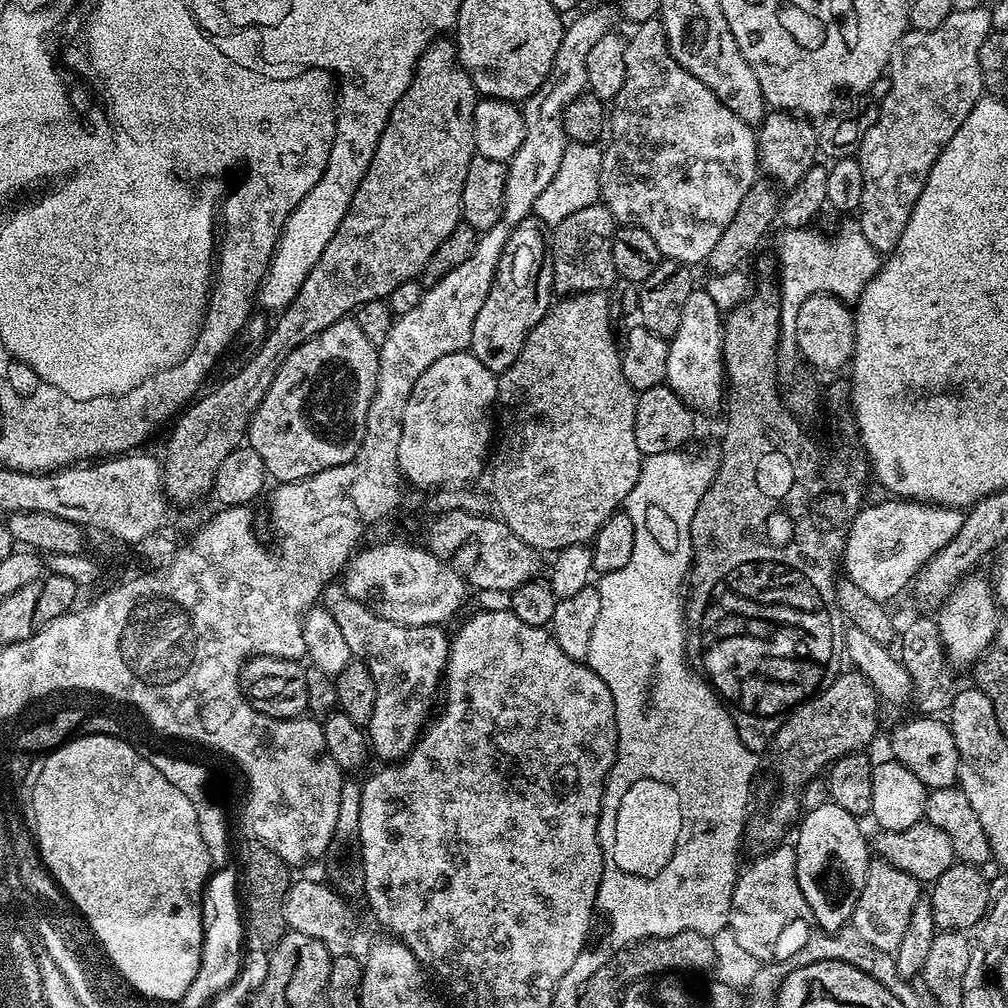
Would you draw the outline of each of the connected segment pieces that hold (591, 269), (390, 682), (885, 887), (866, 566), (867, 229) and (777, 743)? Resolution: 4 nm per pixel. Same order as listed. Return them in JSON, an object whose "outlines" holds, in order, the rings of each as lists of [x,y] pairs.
{"outlines":[[[[603,202],[582,206],[550,232],[552,291],[561,297],[578,292],[607,293],[618,277],[614,270],[614,234],[618,221]]],[[[332,582],[324,589],[322,606],[334,618],[334,622],[338,622],[342,635],[346,637],[346,646],[350,646],[353,657],[366,658],[368,669],[371,670],[376,683],[374,714],[366,726],[366,735],[370,741],[371,751],[375,755],[377,752],[384,762],[403,761],[417,740],[420,739],[420,733],[429,723],[430,713],[433,711],[432,695],[435,692],[437,695],[441,691],[444,667],[448,664],[449,633],[444,633],[444,628],[440,626],[408,627],[388,621],[377,615],[364,602],[348,596],[343,583],[340,582]]],[[[879,858],[869,859],[866,870],[866,886],[862,886],[862,894],[858,894],[858,902],[852,911],[850,926],[870,946],[878,946],[878,950],[886,950],[895,954],[899,950],[899,943],[910,924],[910,916],[915,903],[922,896],[921,881],[915,880],[906,870],[898,870],[898,866],[890,866],[890,862]]],[[[903,498],[884,499],[888,500],[861,507],[850,526],[842,553],[842,568],[849,580],[881,602],[887,601],[887,596],[898,595],[903,588],[905,591],[916,571],[962,530],[965,518],[958,508]]],[[[987,7],[953,11],[938,30],[905,32],[892,51],[892,59],[886,69],[890,78],[890,94],[879,101],[880,113],[875,113],[870,130],[866,130],[858,142],[858,159],[862,166],[862,202],[858,209],[858,223],[862,234],[866,234],[866,242],[870,242],[876,252],[891,254],[896,251],[898,238],[902,238],[902,230],[906,230],[906,222],[910,222],[914,202],[918,202],[918,194],[922,194],[938,154],[942,154],[946,142],[958,134],[958,126],[966,122],[966,114],[970,114],[985,95],[982,70],[978,70],[978,54],[991,31],[992,14]]],[[[847,670],[837,678],[833,684],[825,683],[811,698],[803,704],[796,705],[791,712],[783,717],[780,729],[776,736],[771,737],[770,744],[776,747],[776,772],[780,775],[780,793],[776,796],[776,801],[768,808],[765,816],[753,815],[744,825],[743,843],[752,851],[752,854],[763,854],[771,852],[773,848],[781,843],[780,840],[788,832],[788,827],[797,823],[801,815],[800,806],[801,789],[804,785],[817,779],[835,760],[841,760],[852,752],[867,749],[867,744],[876,736],[876,704],[878,697],[870,686],[870,682],[862,673],[855,670]]]]}

